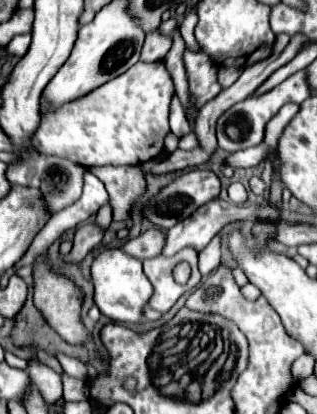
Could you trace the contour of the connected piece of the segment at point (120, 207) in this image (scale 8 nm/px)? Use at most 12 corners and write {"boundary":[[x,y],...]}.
{"boundary":[[141,165],[89,168],[103,180],[113,220],[145,194]]}

